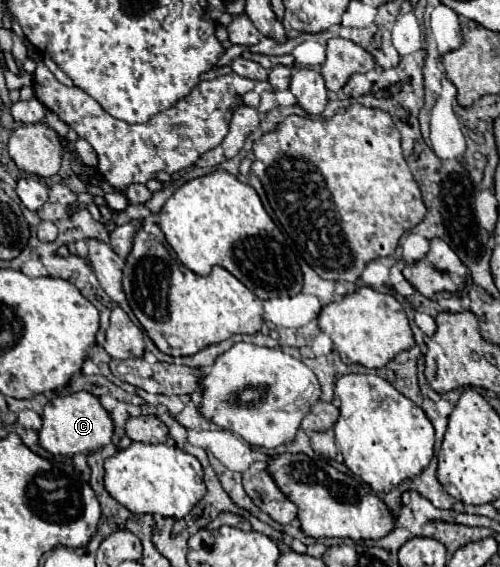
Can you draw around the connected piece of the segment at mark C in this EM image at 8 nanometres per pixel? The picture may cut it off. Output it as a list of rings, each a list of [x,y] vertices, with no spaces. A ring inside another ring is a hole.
[[[82,390],[70,396],[54,398],[52,402],[44,406],[40,446],[60,456],[74,456],[80,452],[90,454],[106,446],[112,440],[112,432],[114,432],[114,424],[112,424],[110,414],[102,408],[100,400],[94,394]]]

